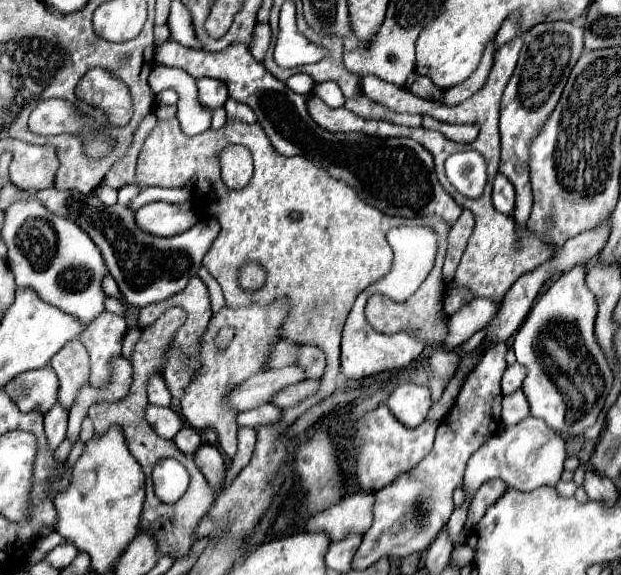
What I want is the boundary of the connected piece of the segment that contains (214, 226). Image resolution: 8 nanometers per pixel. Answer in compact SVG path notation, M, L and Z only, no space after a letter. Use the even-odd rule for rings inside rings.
M46 188L38 192L38 200L42 200L50 212L74 220L92 238L92 242L100 248L100 254L104 256L108 272L114 276L120 288L122 300L136 308L164 302L174 294L182 292L188 280L198 274L202 258L220 230L216 220L208 220L178 236L156 238L142 232L134 224L134 212L126 206L104 206L96 196L90 194L84 196L80 192L58 192L56 188ZM144 254L152 256L144 258Z

